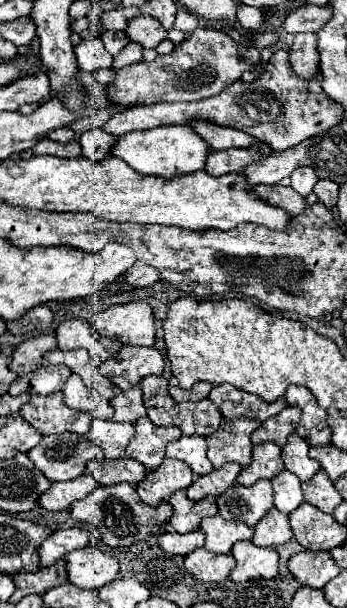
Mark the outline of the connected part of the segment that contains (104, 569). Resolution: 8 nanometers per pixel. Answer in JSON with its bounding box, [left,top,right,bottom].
[65,546,119,590]

